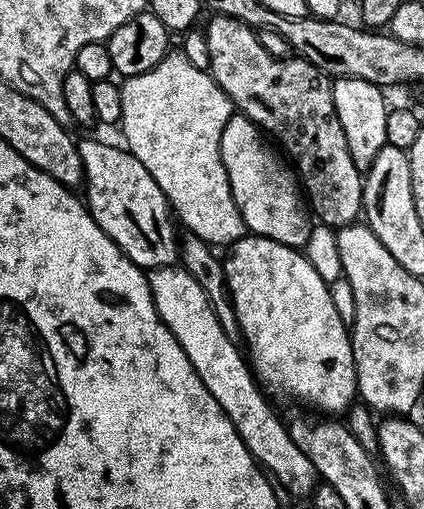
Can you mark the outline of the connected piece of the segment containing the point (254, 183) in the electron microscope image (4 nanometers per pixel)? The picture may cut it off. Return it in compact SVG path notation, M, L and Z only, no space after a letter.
M233 113L226 121L220 148L232 196L242 213L244 226L251 234L273 239L287 247L307 248L313 224L308 223L310 211L301 184L293 168L279 154L276 156L271 146L273 144L266 138L265 132L244 115Z

